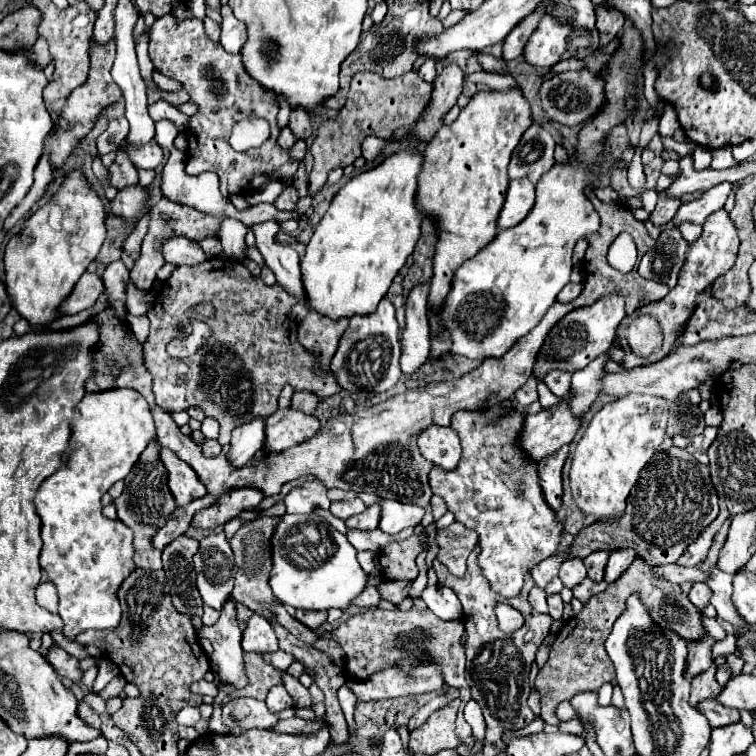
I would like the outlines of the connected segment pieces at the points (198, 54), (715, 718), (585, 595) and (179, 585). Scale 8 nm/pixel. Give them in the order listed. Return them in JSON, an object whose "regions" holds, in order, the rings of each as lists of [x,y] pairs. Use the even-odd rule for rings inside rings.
{"regions":[[[[174,14],[156,18],[150,28],[150,58],[154,68],[172,80],[178,80],[182,88],[190,94],[190,102],[198,106],[198,112],[190,116],[186,128],[188,174],[200,174],[206,170],[218,174],[220,192],[226,198],[250,188],[266,186],[272,180],[294,176],[298,162],[292,162],[288,158],[288,152],[276,144],[280,128],[276,126],[278,106],[274,104],[274,96],[270,96],[270,92],[262,92],[262,88],[258,88],[258,82],[254,82],[246,74],[240,54],[228,54],[220,46],[220,42],[214,42],[204,34],[202,20],[178,20]],[[244,118],[264,118],[270,124],[270,138],[264,142],[264,146],[258,148],[258,154],[254,156],[248,156],[250,152],[236,152],[228,144],[234,124]],[[258,158],[262,158],[262,162],[258,162]]],[[[704,700],[698,708],[708,718],[712,728],[720,728],[720,726],[728,726],[728,724],[740,722],[740,712],[734,712],[732,708],[722,706],[718,700]]],[[[584,578],[582,580],[582,584],[578,584],[578,588],[574,588],[572,592],[574,592],[574,598],[576,600],[580,600],[582,604],[586,604],[594,594],[598,594],[598,592],[604,592],[604,588],[606,588],[608,584],[602,580],[602,582],[594,582],[594,580],[588,580],[588,578]]],[[[178,536],[162,550],[164,572],[170,584],[172,604],[180,614],[202,616],[202,598],[194,584],[194,564],[192,558],[200,544],[188,536]]]]}

